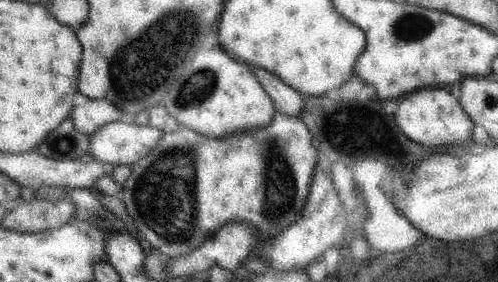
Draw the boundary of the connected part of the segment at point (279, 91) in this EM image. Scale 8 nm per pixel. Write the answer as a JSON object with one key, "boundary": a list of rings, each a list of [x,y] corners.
{"boundary":[[[248,65],[248,68],[271,97],[276,112],[299,118],[301,111],[303,111],[303,99],[301,99],[299,91],[289,87],[277,75],[273,75],[271,71],[265,71],[265,69],[255,67],[255,65]]]}

